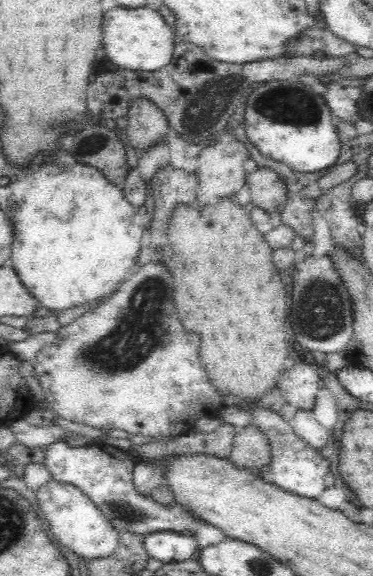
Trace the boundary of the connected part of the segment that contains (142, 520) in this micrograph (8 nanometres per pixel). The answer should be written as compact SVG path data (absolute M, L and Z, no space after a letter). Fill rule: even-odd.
M66 440L52 442L44 449L44 464L51 478L58 482L76 485L102 511L117 531L130 531L144 536L158 531L172 531L192 534L202 519L190 513L190 509L178 504L160 503L152 499L152 492L142 494L132 483L132 474L137 464L136 458L128 451L103 442L82 446L72 446Z

